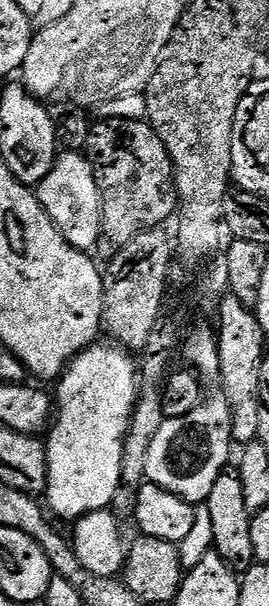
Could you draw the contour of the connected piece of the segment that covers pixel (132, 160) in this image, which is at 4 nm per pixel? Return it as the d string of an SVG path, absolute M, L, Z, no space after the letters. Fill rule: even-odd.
M99 119L90 129L90 137L84 149L84 155L94 167L96 186L102 195L102 233L96 249L99 257L113 258L117 256L136 234L146 232L149 228L162 228L170 215L175 215L178 207L178 191L174 185L174 167L170 161L164 142L156 134L156 130L145 119L140 120L108 120Z

